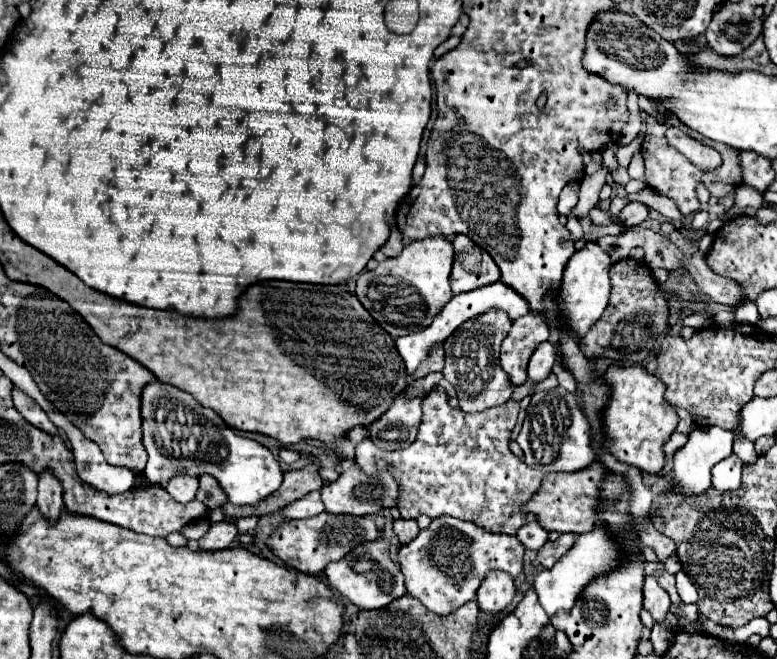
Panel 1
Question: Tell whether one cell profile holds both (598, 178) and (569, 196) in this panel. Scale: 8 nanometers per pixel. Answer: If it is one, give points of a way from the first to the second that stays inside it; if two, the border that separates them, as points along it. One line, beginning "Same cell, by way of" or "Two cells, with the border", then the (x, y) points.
Two cells, with the border (572, 211), (572, 209), (578, 204), (579, 201), (579, 178)

